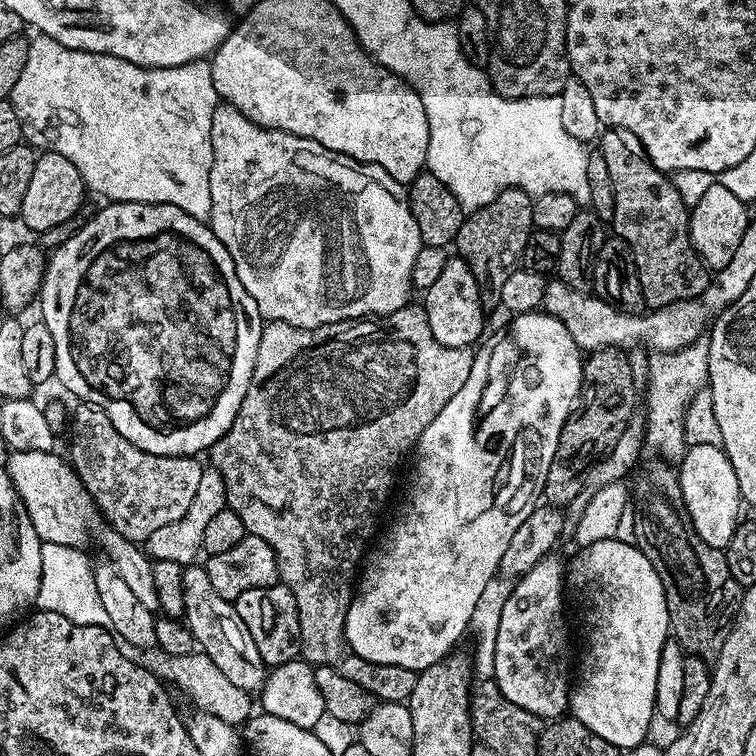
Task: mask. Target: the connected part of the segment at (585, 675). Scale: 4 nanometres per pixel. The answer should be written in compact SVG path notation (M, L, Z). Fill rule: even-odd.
M613 538L593 540L585 543L581 548L584 549L573 558L572 564L570 560L567 565L566 580L569 585L577 584L580 588L586 587L592 580L592 600L596 603L596 609L588 616L588 620L592 625L588 628L588 645L584 648L584 661L580 664L580 677L577 680L575 677L570 688L570 712L574 719L582 722L582 726L590 726L590 730L594 730L594 734L606 738L606 742L613 744L616 749L633 748L649 739L648 727L651 726L652 720L654 721L656 711L654 690L658 686L658 662L662 658L662 646L669 643L670 640L670 625L668 611L666 610L666 594L662 590L662 578L658 578L658 570L654 570L654 566L650 566L650 558L646 558L646 554L642 554L642 550L637 548L635 544L627 544Z

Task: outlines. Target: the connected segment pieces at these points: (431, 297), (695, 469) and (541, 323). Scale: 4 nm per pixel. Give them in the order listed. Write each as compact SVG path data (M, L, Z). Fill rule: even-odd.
M462 258L445 259L442 274L438 274L438 282L423 293L422 307L430 322L430 330L434 338L442 342L442 346L455 348L472 348L475 340L486 332L486 306L480 301L482 289L474 278L470 266Z
M691 445L679 461L678 471L682 498L694 522L694 530L698 530L698 538L715 548L727 548L730 538L734 538L734 530L742 516L738 478L734 478L734 466L730 466L730 458L726 458L721 447Z
M545 310L521 312L513 315L507 330L500 332L495 339L488 356L482 350L476 352L476 361L470 370L470 378L466 378L466 386L462 386L462 390L458 390L458 394L454 394L454 398L450 398L450 402L442 406L442 414L438 414L438 418L434 418L434 422L426 426L426 430L417 440L414 449L416 473L412 476L412 489L404 500L404 513L401 514L400 521L393 526L393 536L389 538L388 544L382 545L377 552L369 551L363 561L362 571L358 576L358 591L350 602L346 614L344 639L347 640L351 651L357 652L359 656L370 662L378 662L386 666L406 666L419 674L430 666L439 664L455 649L452 647L463 638L464 631L469 631L474 606L478 606L478 598L481 597L486 582L498 576L502 554L506 554L506 546L510 546L510 538L514 538L518 526L522 526L522 522L526 522L533 508L537 507L544 490L546 474L550 470L550 462L554 458L554 450L558 450L558 438L562 434L562 426L571 416L572 409L577 407L580 383L584 377L585 357L558 317L552 316Z

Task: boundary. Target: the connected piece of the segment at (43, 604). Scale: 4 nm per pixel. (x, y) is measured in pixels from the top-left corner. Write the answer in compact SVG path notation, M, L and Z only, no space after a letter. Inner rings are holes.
M41 543L40 549L42 550L42 578L38 586L35 607L41 612L62 614L79 624L107 625L108 615L106 614L106 610L102 610L102 598L98 598L98 586L94 586L96 569L93 561L88 561L88 556L84 553L84 550L45 543Z

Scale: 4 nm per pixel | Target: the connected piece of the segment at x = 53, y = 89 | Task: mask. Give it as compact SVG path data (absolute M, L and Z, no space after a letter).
M37 35L29 43L28 49L30 50L30 58L26 58L26 66L22 69L22 78L18 78L18 83L14 85L14 90L11 94L12 105L14 110L18 114L18 118L22 122L22 134L24 140L27 141L31 147L37 150L43 150L46 152L56 151L58 154L62 154L66 158L70 158L70 162L74 162L74 166L78 166L78 174L82 174L85 185L89 189L92 188L100 196L105 196L103 199L108 202L119 202L125 200L126 202L138 202L139 204L169 204L170 206L178 206L178 210L182 210L186 214L190 214L195 220L207 221L212 214L212 203L210 202L210 170L212 169L212 163L214 162L214 150L212 149L212 143L210 142L210 122L214 118L214 110L218 103L218 97L214 90L214 78L212 77L212 65L207 59L195 60L189 64L183 64L182 66L174 66L173 68L143 68L138 66L134 62L126 62L122 58L114 58L110 54L98 54L97 52L83 52L82 50L74 50L73 48L67 48L58 43L57 40L52 40L49 36Z

